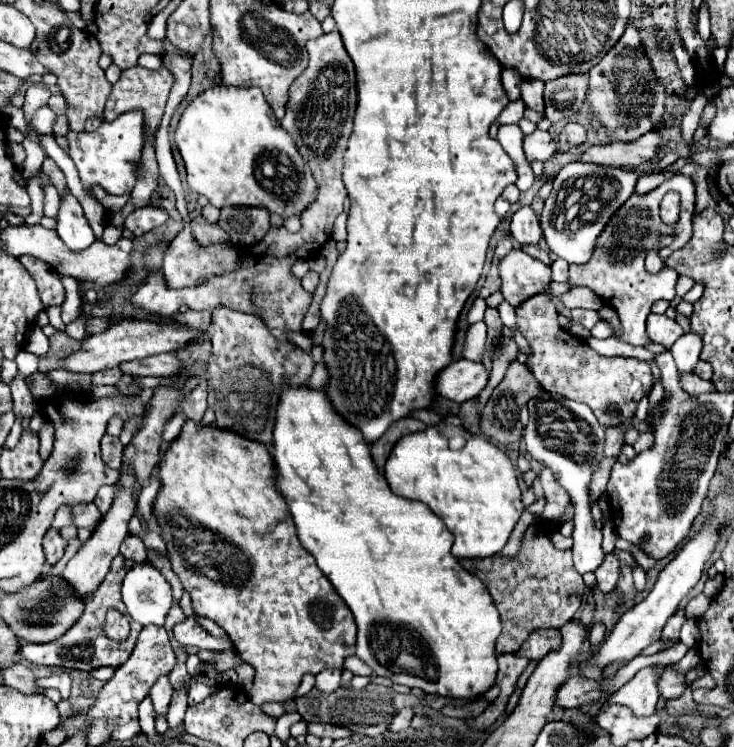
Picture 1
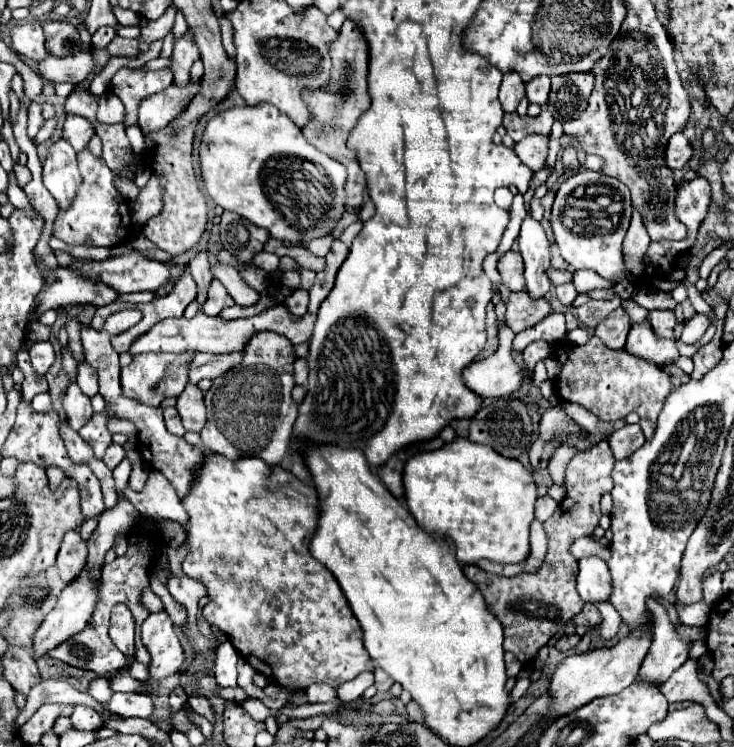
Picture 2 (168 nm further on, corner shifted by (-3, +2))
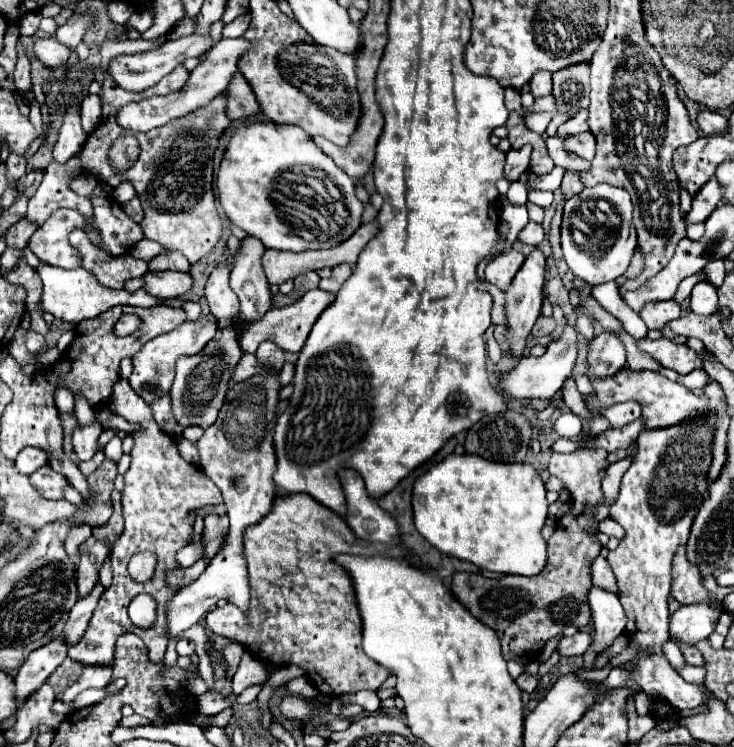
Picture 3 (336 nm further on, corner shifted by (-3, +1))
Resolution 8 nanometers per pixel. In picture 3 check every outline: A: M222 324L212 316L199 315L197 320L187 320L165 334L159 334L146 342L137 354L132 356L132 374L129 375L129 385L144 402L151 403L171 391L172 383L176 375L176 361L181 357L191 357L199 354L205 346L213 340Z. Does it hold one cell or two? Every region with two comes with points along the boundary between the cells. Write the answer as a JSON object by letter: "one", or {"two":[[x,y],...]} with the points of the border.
{"A":"one"}

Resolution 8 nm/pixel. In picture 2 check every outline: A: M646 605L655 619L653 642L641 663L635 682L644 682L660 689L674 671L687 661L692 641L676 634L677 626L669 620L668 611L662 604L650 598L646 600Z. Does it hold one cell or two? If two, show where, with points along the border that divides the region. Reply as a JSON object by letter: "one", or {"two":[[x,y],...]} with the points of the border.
{"A":"one"}

